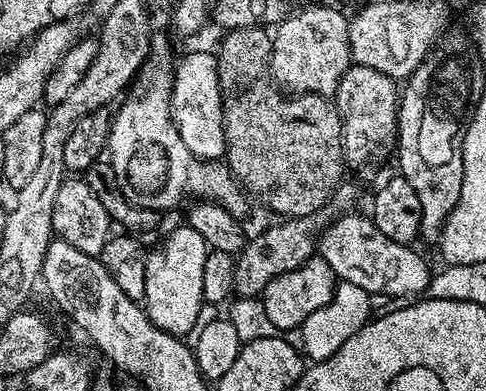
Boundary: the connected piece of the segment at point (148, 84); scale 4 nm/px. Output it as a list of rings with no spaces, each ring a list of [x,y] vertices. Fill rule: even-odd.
[[[152,32],[147,62],[140,69],[133,88],[118,106],[120,109],[114,110],[106,152],[117,175],[117,183],[125,199],[137,207],[160,211],[175,209],[182,203],[183,193],[188,193],[195,197],[191,199],[214,201],[233,214],[243,215],[249,197],[230,169],[219,161],[202,161],[195,157],[193,151],[185,147],[181,131],[177,131],[177,123],[171,114],[173,61],[170,57],[171,45],[166,35]]]

